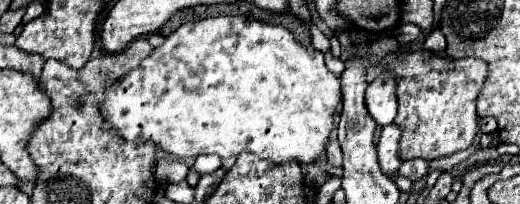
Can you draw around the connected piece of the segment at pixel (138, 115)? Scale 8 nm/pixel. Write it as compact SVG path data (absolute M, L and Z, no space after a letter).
M207 17L181 23L137 69L109 83L99 111L111 133L131 143L153 141L177 157L205 153L229 157L251 151L273 163L285 159L313 163L325 153L339 99L341 83L327 69L323 53L299 45L281 25L261 23L253 17Z

